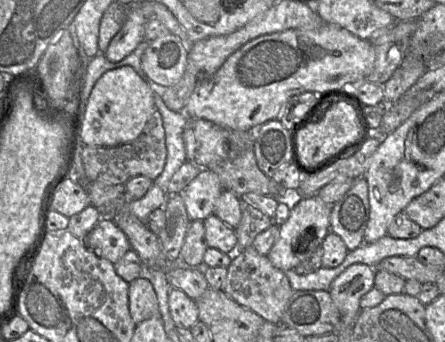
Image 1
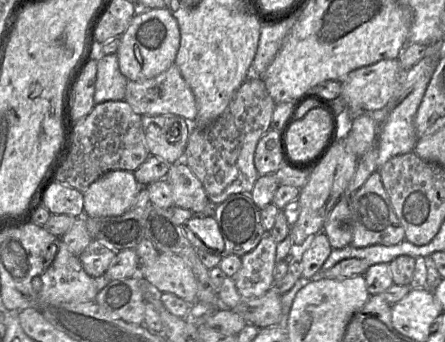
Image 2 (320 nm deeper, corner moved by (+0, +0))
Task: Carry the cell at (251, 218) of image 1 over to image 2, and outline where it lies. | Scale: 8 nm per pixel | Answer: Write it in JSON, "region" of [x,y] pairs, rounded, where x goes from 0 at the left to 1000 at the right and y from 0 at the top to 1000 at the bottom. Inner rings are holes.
{"region":[[[528,567],[483,605],[481,637],[490,652],[497,687],[503,702],[503,734],[499,746],[546,746],[564,737],[587,705],[589,693],[602,684],[587,646],[587,611],[569,591],[562,567]]]}

